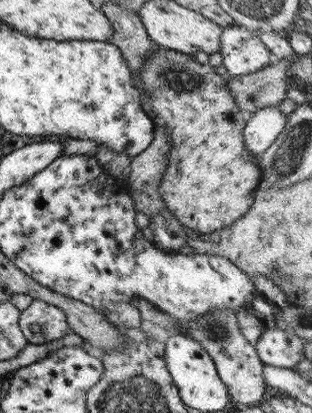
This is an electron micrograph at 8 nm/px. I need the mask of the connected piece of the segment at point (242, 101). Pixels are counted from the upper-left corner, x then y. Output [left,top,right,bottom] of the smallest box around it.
[226,59,287,118]

